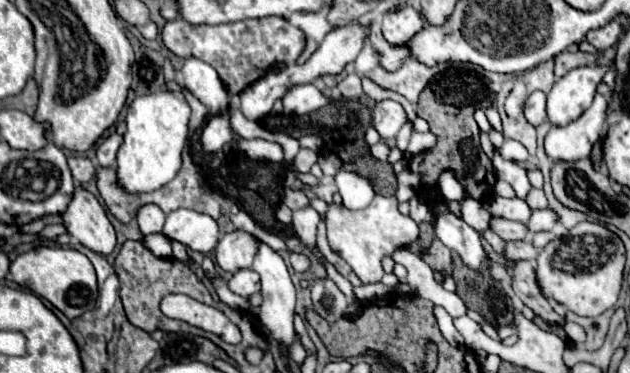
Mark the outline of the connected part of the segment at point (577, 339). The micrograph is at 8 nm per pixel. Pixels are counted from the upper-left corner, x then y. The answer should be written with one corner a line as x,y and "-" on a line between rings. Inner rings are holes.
566,321
564,331
567,333
569,339
577,344
584,344
586,340
586,333
581,326
576,323

